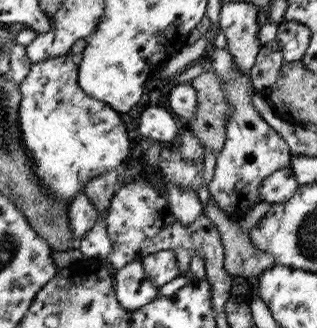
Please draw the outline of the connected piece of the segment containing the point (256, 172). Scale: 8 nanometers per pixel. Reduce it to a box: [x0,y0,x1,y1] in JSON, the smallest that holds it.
[206,47,292,220]

